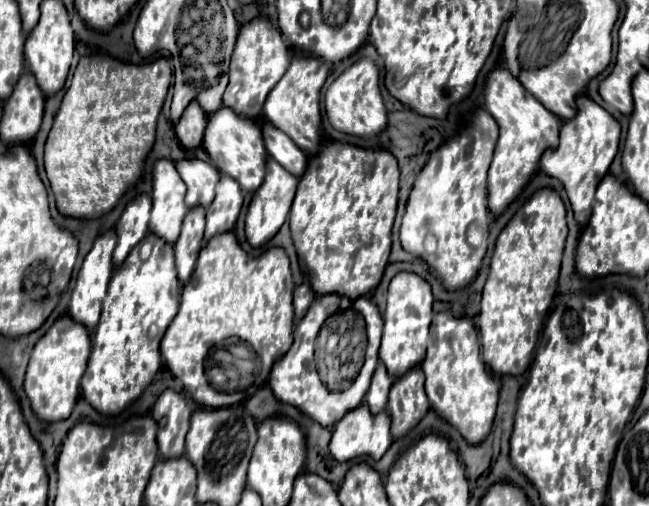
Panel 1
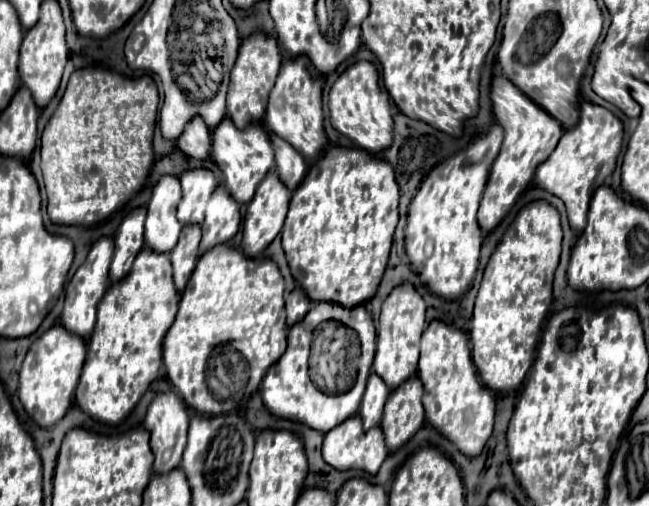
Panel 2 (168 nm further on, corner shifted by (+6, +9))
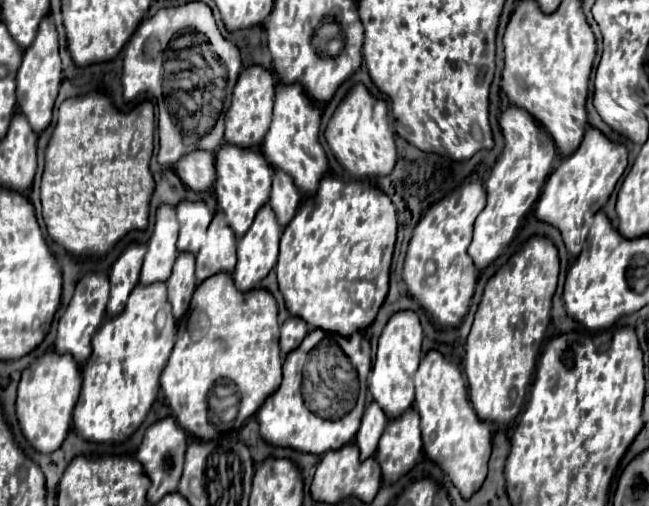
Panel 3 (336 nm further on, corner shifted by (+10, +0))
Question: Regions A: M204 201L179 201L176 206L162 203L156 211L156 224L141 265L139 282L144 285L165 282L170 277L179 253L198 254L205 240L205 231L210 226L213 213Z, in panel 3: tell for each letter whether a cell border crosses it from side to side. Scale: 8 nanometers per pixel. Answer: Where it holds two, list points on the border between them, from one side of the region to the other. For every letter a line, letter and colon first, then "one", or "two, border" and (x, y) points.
A: two, border (175, 206), (174, 214), (178, 224), (176, 248), (179, 252)

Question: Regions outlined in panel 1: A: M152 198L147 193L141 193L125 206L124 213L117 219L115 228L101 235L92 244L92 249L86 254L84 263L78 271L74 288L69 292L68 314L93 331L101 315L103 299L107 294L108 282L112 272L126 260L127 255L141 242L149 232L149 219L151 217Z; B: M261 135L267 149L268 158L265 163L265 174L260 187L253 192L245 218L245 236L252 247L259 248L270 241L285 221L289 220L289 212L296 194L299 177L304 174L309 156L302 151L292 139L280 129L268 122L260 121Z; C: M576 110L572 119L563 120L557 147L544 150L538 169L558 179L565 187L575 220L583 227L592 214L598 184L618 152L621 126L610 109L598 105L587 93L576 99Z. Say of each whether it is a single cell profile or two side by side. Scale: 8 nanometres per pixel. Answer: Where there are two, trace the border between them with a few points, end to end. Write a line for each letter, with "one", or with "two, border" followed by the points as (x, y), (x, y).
A: two, border (115, 228), (116, 241), (112, 251), (112, 262), (116, 266)
B: two, border (269, 157), (271, 156), (298, 178)
C: one

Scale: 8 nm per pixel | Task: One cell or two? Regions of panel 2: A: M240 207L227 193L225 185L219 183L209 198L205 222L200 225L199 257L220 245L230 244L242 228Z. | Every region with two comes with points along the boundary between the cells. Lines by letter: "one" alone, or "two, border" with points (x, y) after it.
A: one

